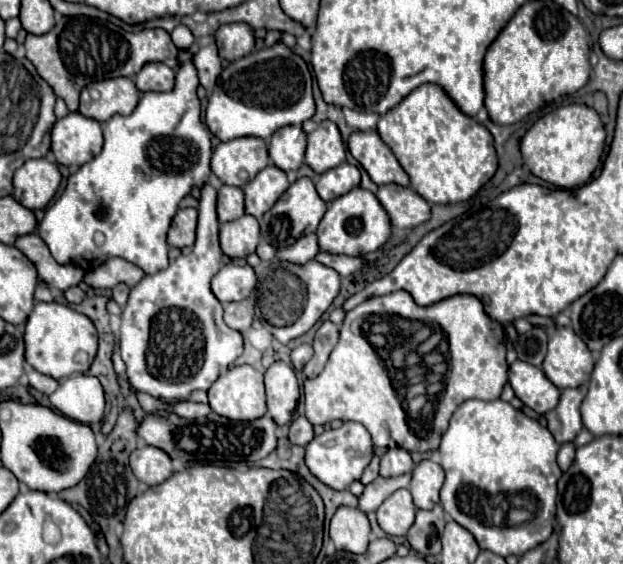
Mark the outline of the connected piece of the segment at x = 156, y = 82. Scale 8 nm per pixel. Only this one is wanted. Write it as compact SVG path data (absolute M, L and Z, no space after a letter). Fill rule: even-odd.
M151 62L141 68L141 72L135 76L135 84L141 92L167 92L175 84L175 72L163 64L163 62Z

